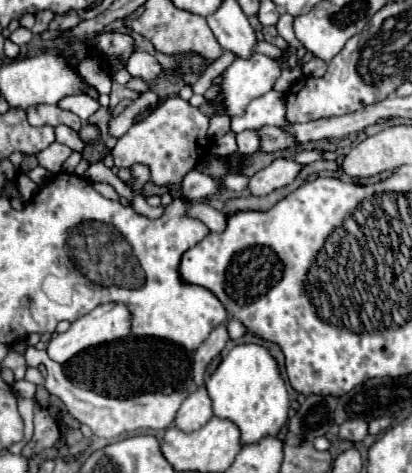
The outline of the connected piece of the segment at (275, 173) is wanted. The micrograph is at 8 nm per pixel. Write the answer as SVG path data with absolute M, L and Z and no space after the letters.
M278 158L250 178L250 192L254 196L266 196L276 188L290 184L302 168L304 164L298 164L294 158Z

